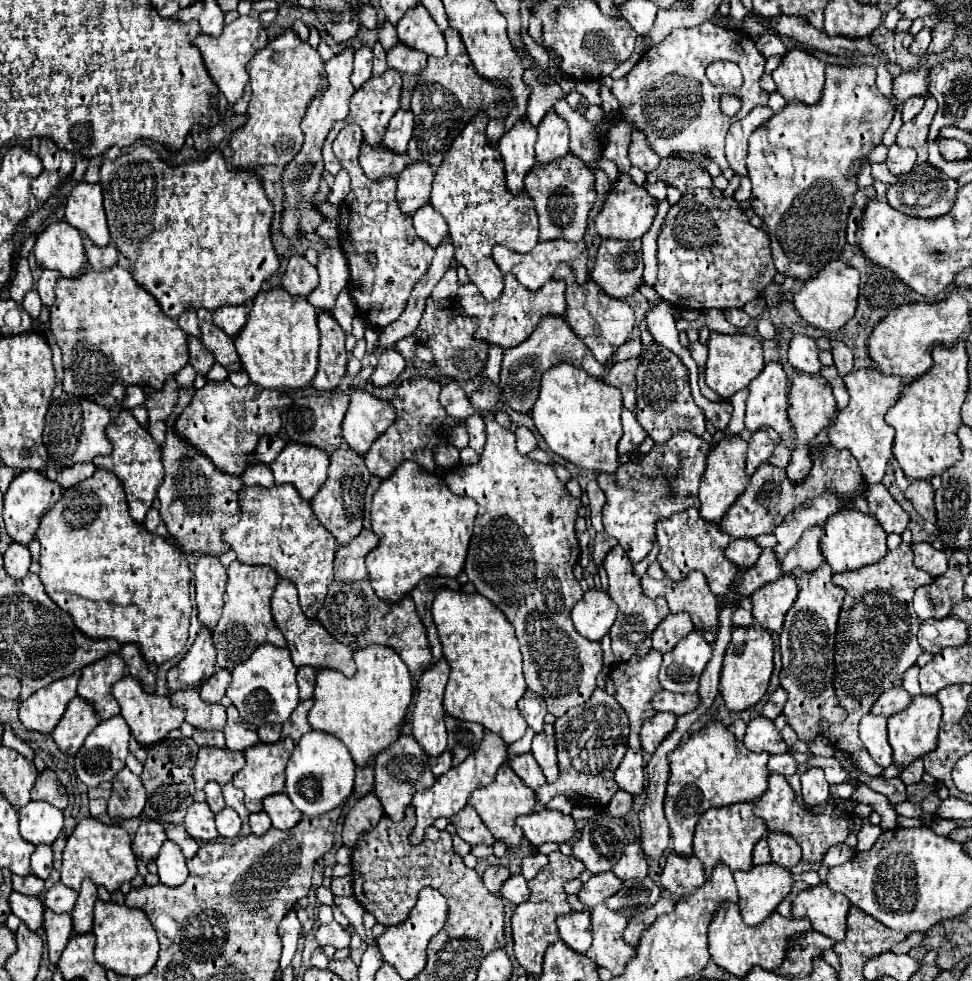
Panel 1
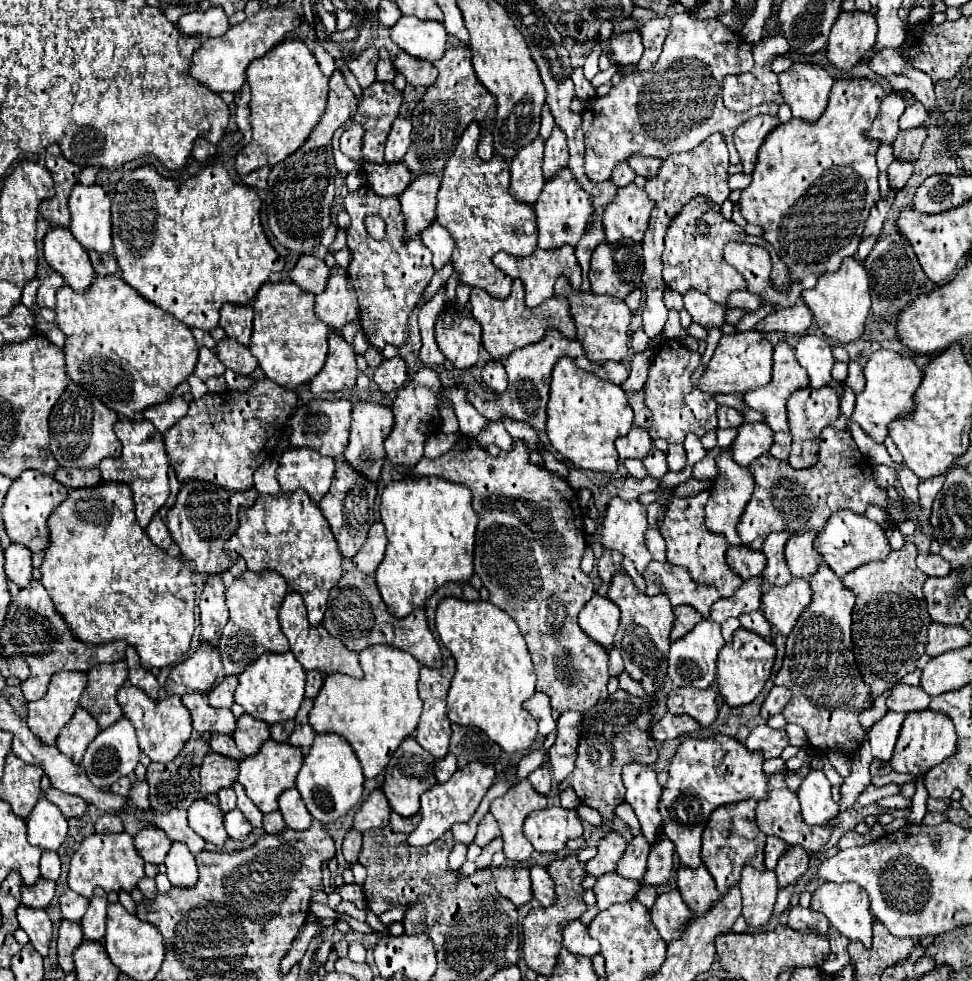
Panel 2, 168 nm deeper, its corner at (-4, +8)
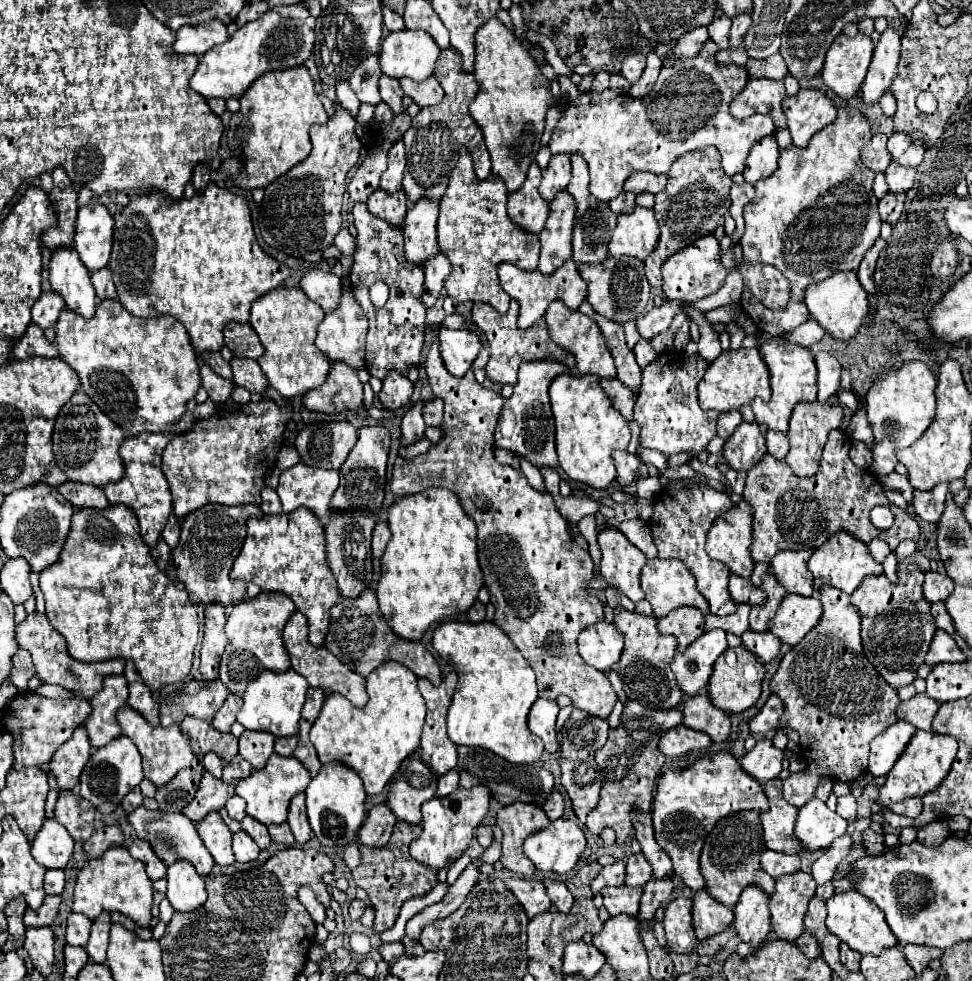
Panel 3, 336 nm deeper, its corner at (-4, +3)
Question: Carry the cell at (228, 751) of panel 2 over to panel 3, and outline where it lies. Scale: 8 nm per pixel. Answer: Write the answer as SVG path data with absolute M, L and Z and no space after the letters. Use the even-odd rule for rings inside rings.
M240 754L234 760L222 760L222 780L232 782L236 778L244 778L252 772L252 766L240 758Z

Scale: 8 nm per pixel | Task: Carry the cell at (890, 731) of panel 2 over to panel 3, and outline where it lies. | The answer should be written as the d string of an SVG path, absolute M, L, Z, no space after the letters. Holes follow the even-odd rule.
M898 720L892 726L888 726L880 736L876 736L870 742L868 772L872 772L874 776L886 776L898 760L898 756L902 754L902 750L906 748L914 730L916 728L910 726L910 722Z

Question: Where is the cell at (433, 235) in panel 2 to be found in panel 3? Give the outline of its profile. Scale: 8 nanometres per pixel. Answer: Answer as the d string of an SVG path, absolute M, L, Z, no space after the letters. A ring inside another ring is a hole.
M438 250L434 256L430 256L424 264L424 272L426 272L426 282L424 282L424 294L422 294L422 302L426 304L426 308L432 308L434 302L440 296L440 290L444 286L444 278L450 274L452 266L446 258L446 254L442 250Z

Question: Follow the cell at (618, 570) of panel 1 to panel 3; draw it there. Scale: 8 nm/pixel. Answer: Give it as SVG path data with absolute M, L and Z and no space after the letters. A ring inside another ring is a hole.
M622 606L614 610L614 624L624 632L624 650L618 662L618 672L622 676L628 698L638 700L642 706L650 706L654 710L676 708L684 698L684 694L678 690L678 684L674 682L674 672L670 670L670 658L678 646L676 638L660 634L656 616L628 612Z

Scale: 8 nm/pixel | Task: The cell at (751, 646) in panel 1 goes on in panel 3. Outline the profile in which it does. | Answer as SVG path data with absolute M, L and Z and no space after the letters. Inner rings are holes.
M728 648L714 664L714 674L708 682L708 696L718 708L750 708L760 698L764 674L766 666L758 662L758 658L748 648Z

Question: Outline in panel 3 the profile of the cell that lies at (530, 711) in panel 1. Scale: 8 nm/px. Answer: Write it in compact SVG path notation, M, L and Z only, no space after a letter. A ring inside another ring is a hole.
M538 698L534 702L534 706L530 708L528 714L528 728L542 738L544 748L548 752L556 752L558 750L558 738L556 738L556 716L558 716L560 708L556 704L556 700L542 700Z

